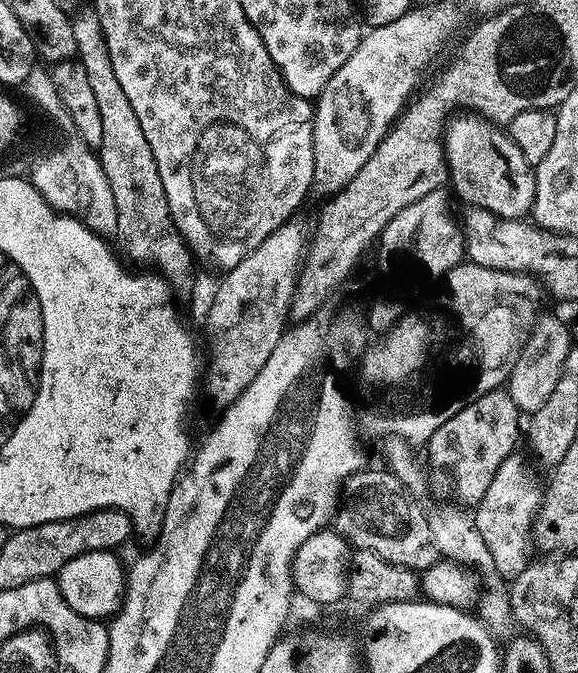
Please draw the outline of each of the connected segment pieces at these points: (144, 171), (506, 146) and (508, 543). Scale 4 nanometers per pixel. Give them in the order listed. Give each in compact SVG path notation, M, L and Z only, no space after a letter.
M80 10L75 13L72 29L75 59L86 70L86 78L94 90L98 115L102 117L102 142L98 155L106 182L110 182L110 190L114 193L114 206L118 206L115 247L125 261L145 264L148 267L145 269L155 270L177 293L188 292L192 288L194 257L172 221L162 174L158 174L158 162L154 162L154 150L150 150L150 142L146 142L146 134L142 134L142 125L138 123L138 114L134 114L134 106L130 106L130 98L126 98L114 74L110 50L106 50L106 34L102 34L102 22L95 10Z
M475 114L455 117L445 131L445 156L448 160L449 181L457 194L473 207L490 210L507 220L525 219L536 197L536 173L526 162L522 150L508 134L491 121Z
M518 454L508 456L472 512L482 542L486 542L486 550L490 550L490 558L494 558L494 566L505 582L516 580L518 574L522 574L522 570L528 568L532 522L542 495L519 456Z

